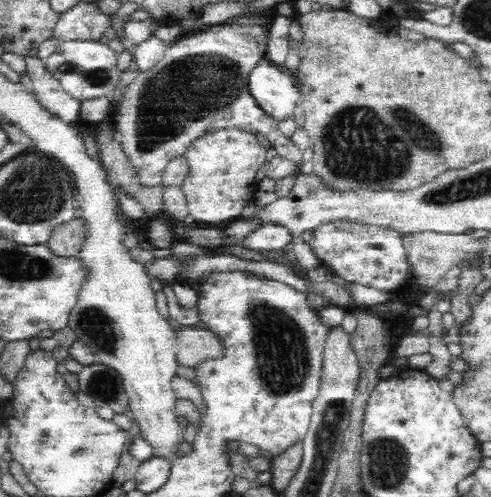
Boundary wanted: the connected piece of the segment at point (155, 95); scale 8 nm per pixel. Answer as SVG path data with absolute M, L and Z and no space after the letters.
M224 23L219 26L210 26L206 30L200 29L193 32L187 32L180 38L178 38L171 46L166 50L166 55L163 55L163 58L151 67L148 71L139 72L138 76L130 83L125 86L122 92L122 99L120 99L120 107L114 112L116 115L120 116L120 121L116 124L117 129L122 135L122 150L124 154L130 160L130 163L133 165L133 168L136 169L137 183L144 188L152 188L162 185L162 173L164 173L164 168L166 164L174 159L176 156L184 155L188 143L192 143L194 139L198 139L206 133L216 131L218 128L239 128L241 131L245 131L255 135L262 135L268 139L270 147L273 148L279 157L289 160L296 166L302 164L302 152L300 149L296 148L296 145L292 144L286 136L280 132L278 128L277 121L272 120L268 115L265 115L264 112L256 106L256 102L252 99L252 96L248 93L246 86L247 73L262 60L264 51L260 51L258 41L251 34L240 33L240 31L234 30L234 26L231 23Z

